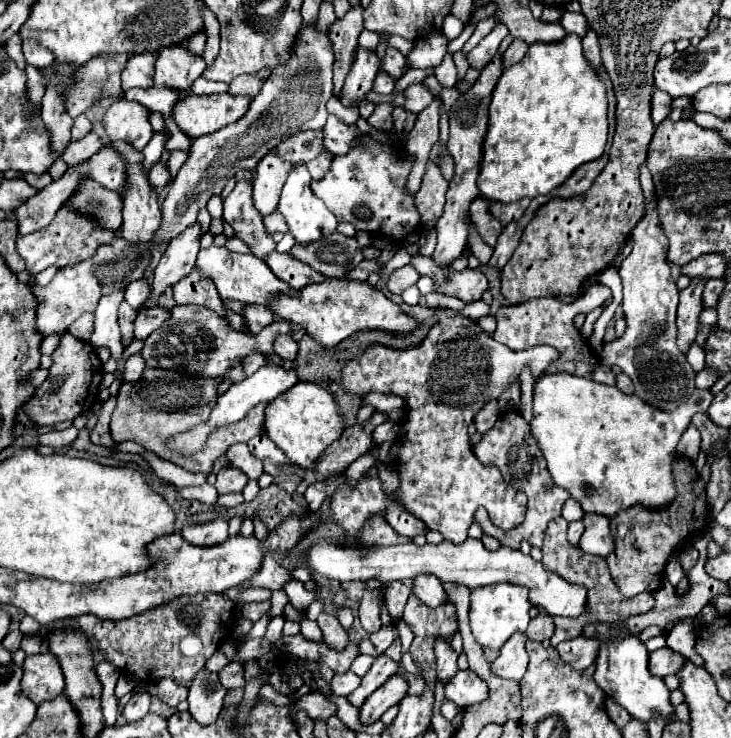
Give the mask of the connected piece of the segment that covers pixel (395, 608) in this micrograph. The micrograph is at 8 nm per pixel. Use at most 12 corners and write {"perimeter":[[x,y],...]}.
{"perimeter":[[389,583],[385,601],[393,621],[401,619],[411,589]]}

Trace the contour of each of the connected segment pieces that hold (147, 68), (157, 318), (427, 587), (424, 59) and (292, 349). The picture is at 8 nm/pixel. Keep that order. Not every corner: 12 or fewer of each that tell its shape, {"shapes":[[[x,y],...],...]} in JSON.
{"shapes":[[[131,55],[123,69],[123,91],[153,87],[155,55]],[[163,307],[139,311],[134,339],[145,340],[159,329],[171,311]],[[417,575],[413,593],[429,607],[447,601],[443,583]],[[441,31],[421,37],[407,61],[419,69],[441,65],[447,39]],[[291,335],[273,341],[273,349],[281,359],[293,361],[299,345]]]}

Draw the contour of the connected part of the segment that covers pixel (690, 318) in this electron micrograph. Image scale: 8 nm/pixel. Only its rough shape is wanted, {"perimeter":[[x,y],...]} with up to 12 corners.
{"perimeter":[[705,283],[679,293],[677,347],[687,355],[703,311]]}

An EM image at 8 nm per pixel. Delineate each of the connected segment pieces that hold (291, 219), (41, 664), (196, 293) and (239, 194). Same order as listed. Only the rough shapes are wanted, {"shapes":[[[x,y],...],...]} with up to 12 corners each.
{"shapes":[[[295,165],[279,211],[297,245],[335,233],[335,215],[309,187]],[[47,651],[23,663],[21,687],[33,703],[65,691],[57,657]],[[193,271],[173,285],[179,305],[215,311],[227,321],[213,281]],[[237,183],[223,201],[223,219],[263,257],[275,251],[249,183]]]}

